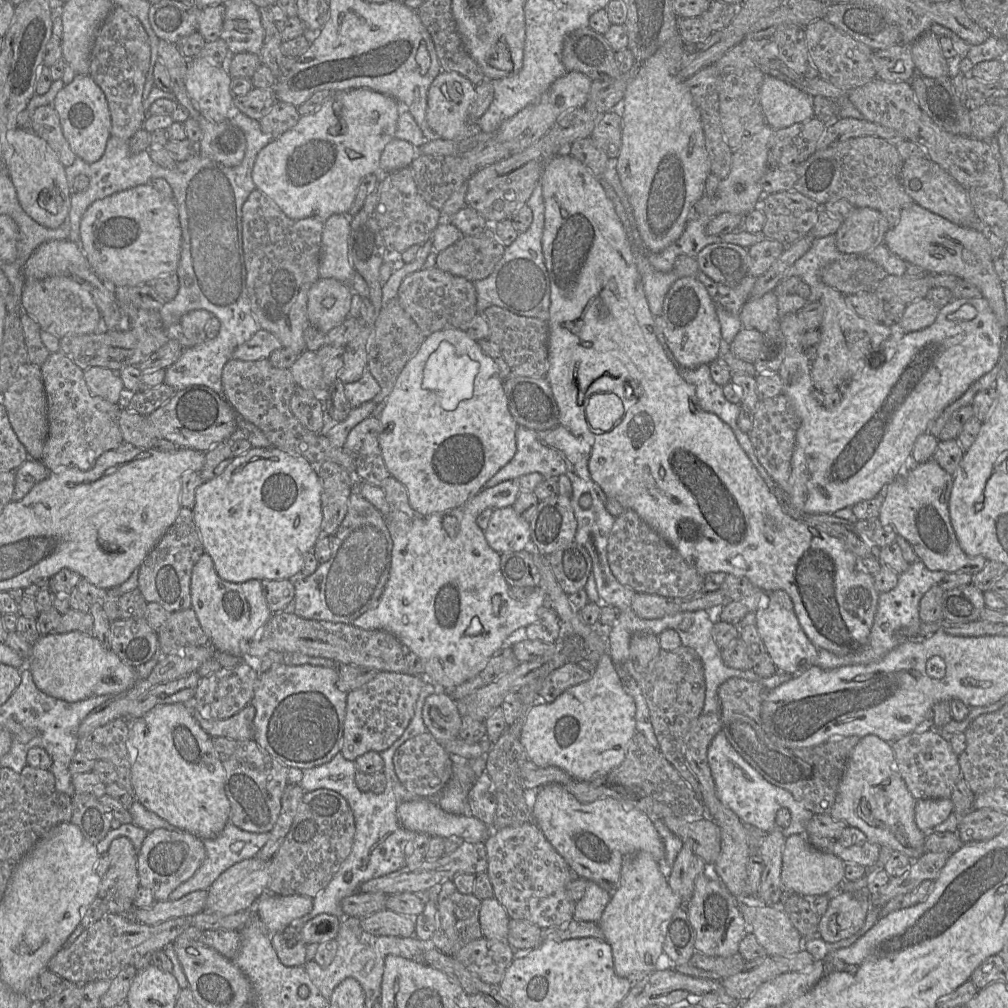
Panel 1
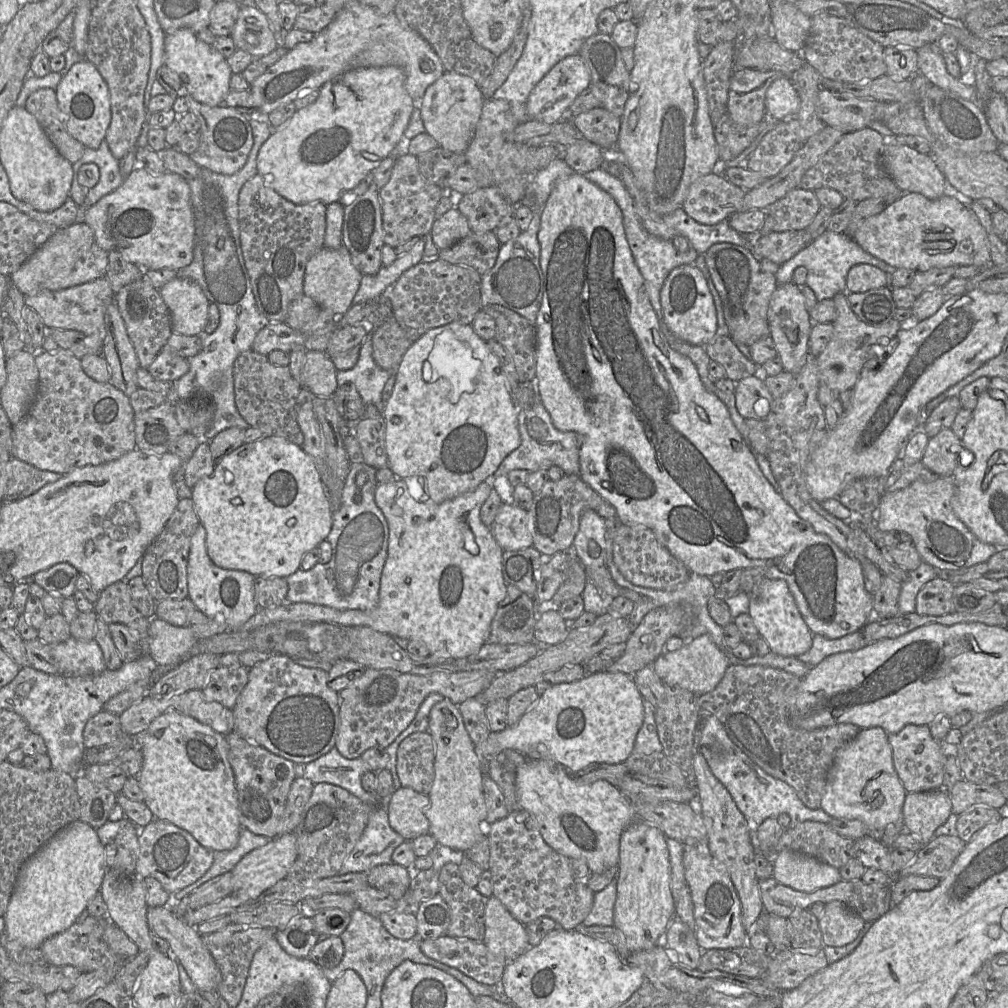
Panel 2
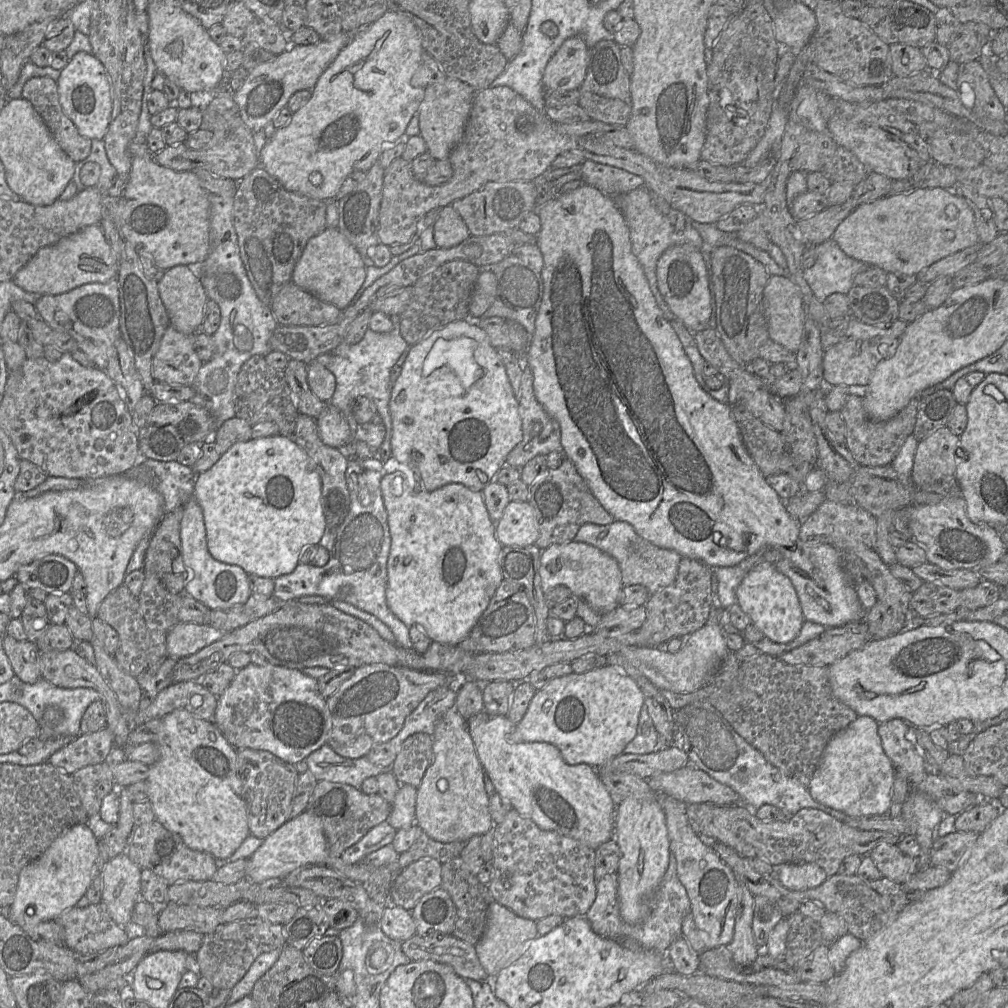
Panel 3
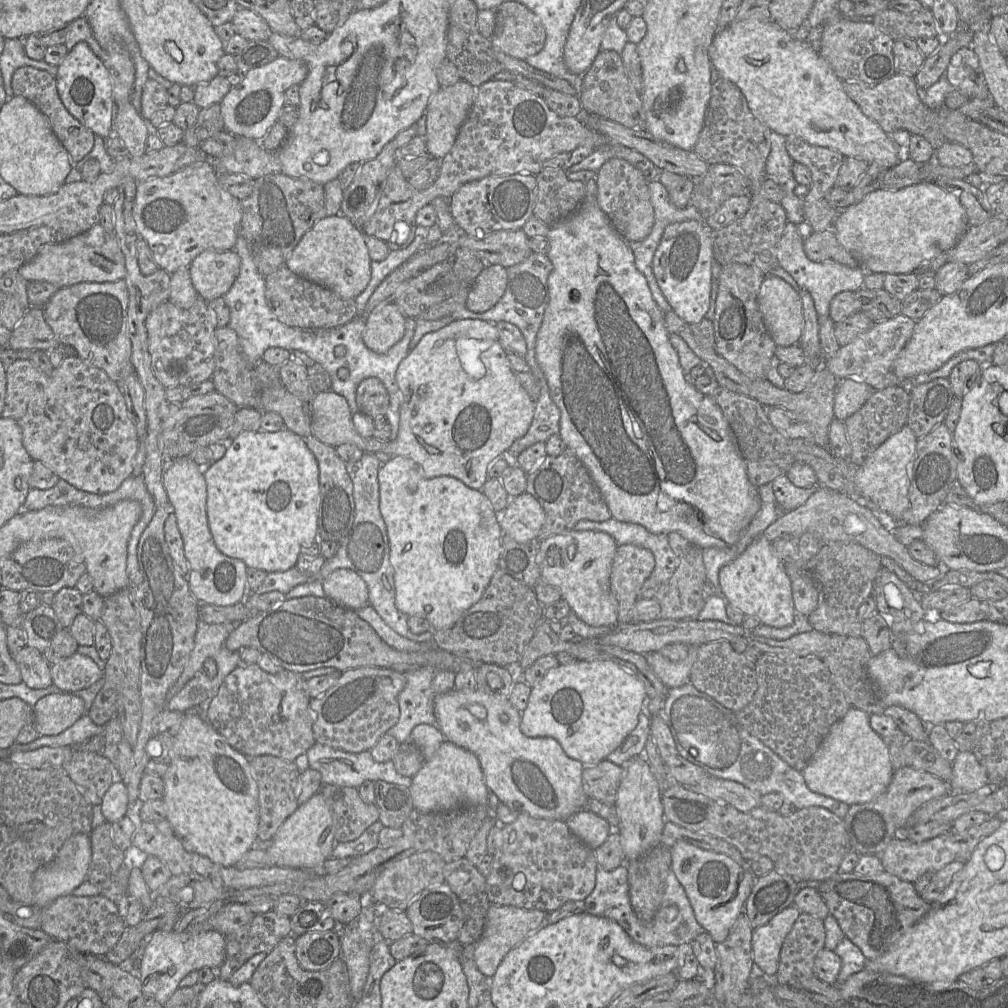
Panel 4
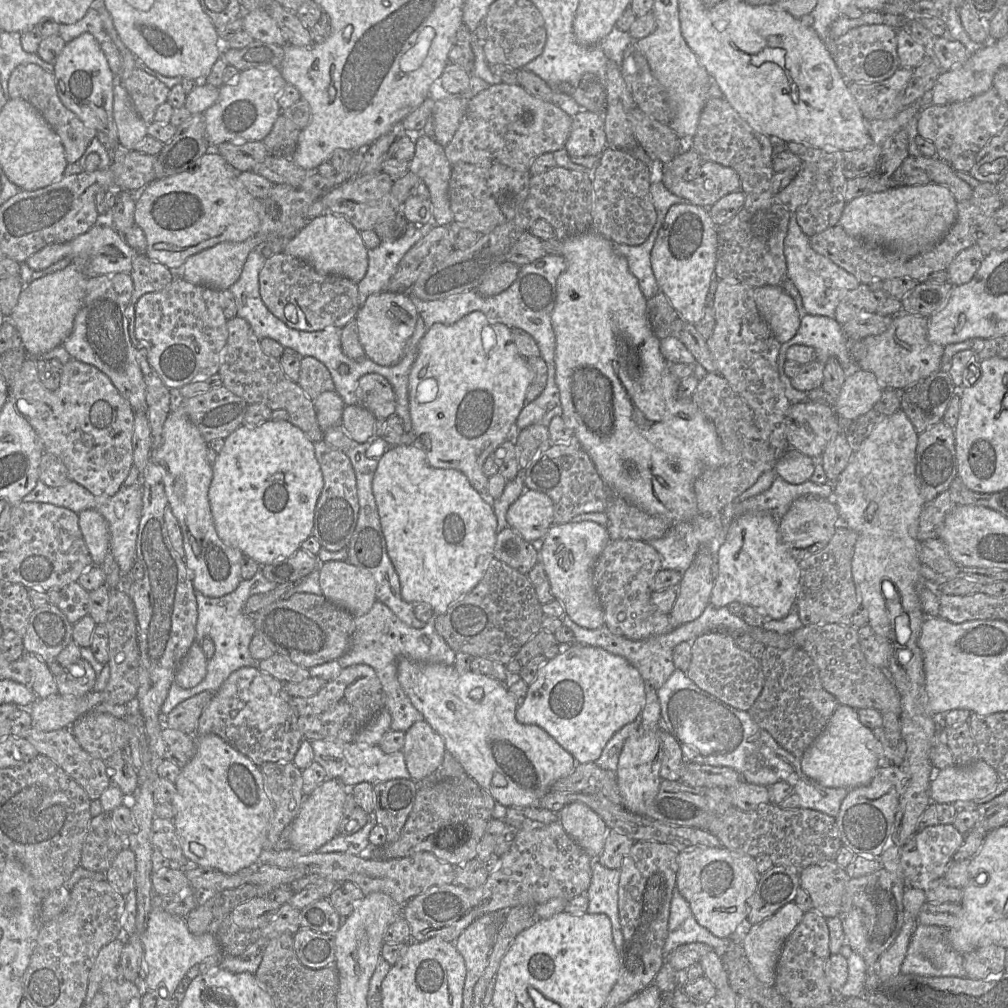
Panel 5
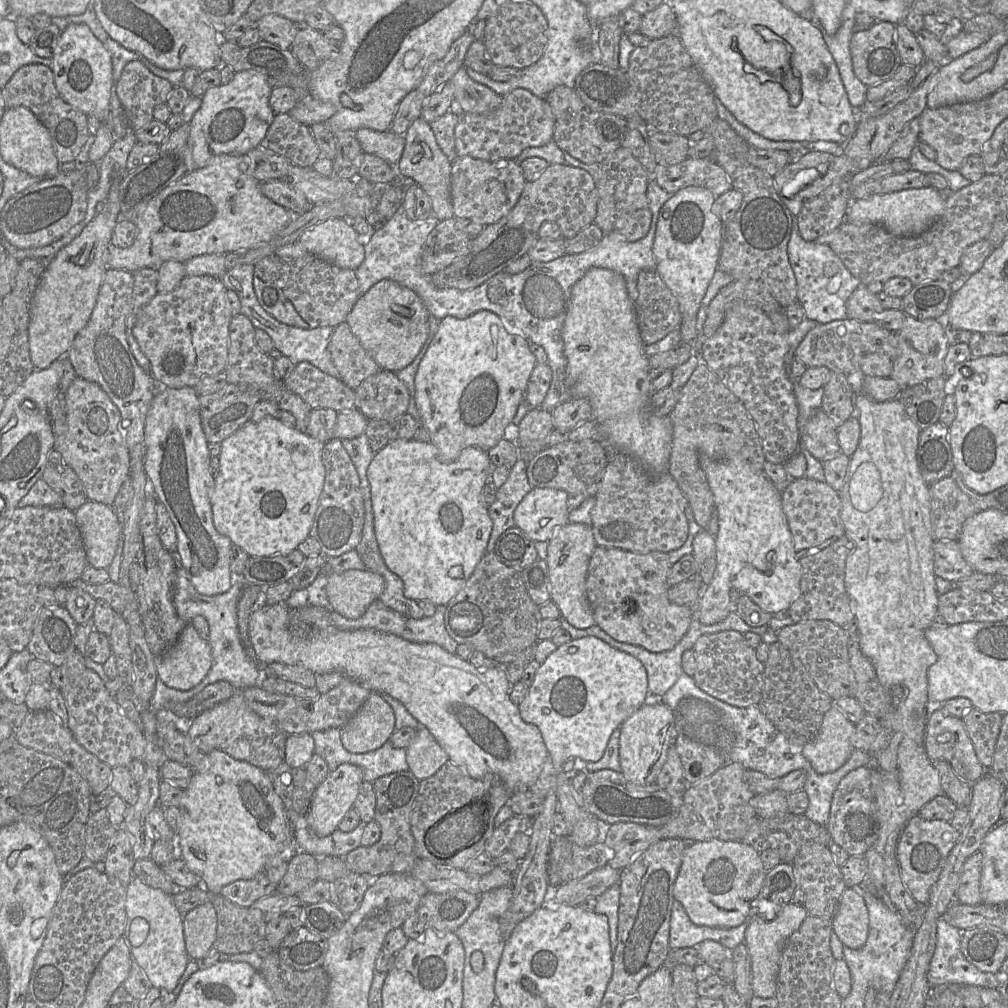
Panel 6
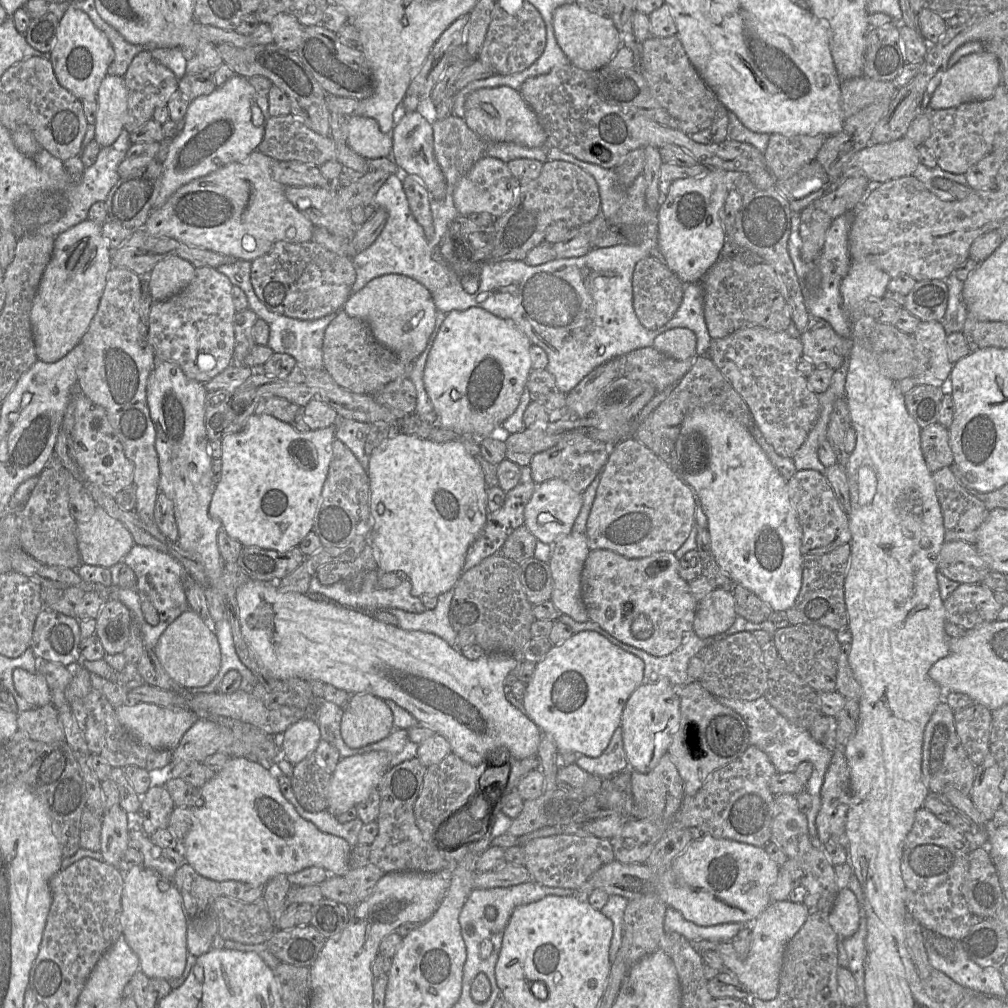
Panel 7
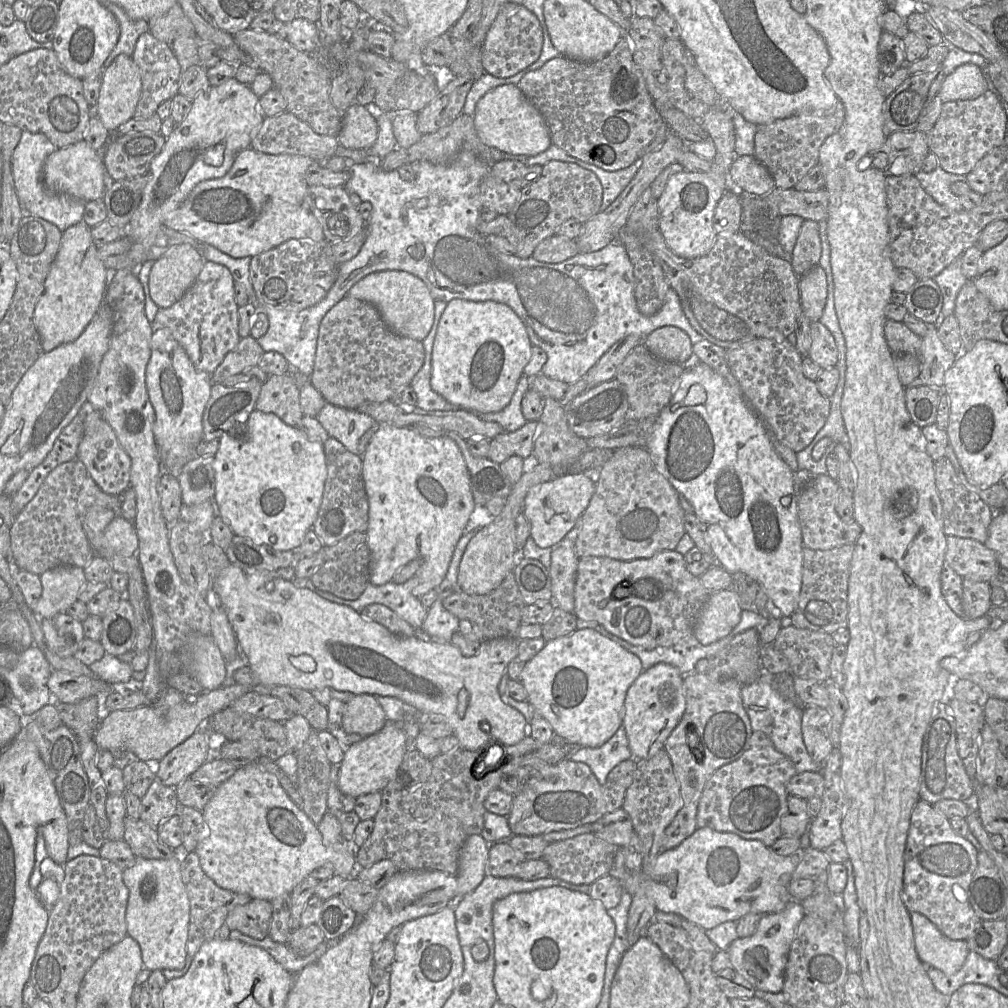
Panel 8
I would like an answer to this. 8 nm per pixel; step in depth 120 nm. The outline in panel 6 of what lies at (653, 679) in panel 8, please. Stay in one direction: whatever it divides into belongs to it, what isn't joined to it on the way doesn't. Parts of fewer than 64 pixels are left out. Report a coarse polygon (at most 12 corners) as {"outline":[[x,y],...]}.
{"outline":[[644,704],[620,728],[624,777],[655,784],[674,744],[675,717]]}

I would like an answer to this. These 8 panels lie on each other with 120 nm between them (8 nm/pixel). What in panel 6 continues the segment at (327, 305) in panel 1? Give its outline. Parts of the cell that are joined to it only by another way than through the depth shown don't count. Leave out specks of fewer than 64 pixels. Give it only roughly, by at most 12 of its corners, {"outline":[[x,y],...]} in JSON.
{"outline":[[347,219],[304,231],[297,242],[324,261],[351,270],[364,240]]}

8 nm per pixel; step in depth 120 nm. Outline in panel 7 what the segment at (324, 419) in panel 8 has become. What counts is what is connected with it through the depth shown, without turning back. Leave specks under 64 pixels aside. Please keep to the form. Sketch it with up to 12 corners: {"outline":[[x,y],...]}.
{"outline":[[337,415],[335,437],[368,471],[364,445],[369,424]]}

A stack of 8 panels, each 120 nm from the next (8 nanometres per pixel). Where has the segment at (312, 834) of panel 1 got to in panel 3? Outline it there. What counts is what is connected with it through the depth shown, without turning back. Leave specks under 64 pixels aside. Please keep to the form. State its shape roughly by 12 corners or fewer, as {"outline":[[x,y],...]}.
{"outline":[[317,782],[306,808],[341,857],[392,805],[349,784]]}

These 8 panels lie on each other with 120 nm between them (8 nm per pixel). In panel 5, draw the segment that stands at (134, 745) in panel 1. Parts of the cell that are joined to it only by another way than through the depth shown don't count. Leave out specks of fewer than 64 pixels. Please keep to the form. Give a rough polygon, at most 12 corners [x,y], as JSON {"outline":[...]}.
{"outline":[[217,735],[173,783],[192,865],[254,867],[273,816],[259,767]]}

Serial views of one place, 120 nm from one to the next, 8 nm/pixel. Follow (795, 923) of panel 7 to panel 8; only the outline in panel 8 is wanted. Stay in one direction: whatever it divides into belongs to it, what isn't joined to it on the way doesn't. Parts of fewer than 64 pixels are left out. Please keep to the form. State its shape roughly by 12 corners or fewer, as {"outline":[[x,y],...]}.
{"outline":[[790,901],[726,950],[755,990],[782,991],[804,911]]}

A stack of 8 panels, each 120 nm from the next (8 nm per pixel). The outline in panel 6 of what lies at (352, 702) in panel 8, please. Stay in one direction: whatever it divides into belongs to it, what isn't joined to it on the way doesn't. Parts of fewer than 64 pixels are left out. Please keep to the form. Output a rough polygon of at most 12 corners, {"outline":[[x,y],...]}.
{"outline":[[371,692],[341,729],[351,753],[380,748],[395,715]]}

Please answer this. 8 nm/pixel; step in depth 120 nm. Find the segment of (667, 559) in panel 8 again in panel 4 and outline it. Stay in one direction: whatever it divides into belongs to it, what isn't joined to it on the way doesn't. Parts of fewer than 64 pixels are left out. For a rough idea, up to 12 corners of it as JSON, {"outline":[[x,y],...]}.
{"outline":[[633,544],[618,545],[610,585],[620,624],[650,578],[655,557]]}

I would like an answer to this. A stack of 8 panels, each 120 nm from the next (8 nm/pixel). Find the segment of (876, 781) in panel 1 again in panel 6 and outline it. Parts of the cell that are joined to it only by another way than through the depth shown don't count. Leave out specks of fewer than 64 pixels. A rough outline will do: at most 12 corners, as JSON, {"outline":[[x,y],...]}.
{"outline":[[832,707],[803,756],[832,773],[853,751],[855,724]]}

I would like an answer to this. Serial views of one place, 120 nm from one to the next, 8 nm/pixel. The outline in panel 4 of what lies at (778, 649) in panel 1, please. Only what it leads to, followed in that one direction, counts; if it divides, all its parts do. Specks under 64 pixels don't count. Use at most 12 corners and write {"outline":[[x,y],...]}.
{"outline":[[764,535],[722,567],[727,603],[763,625],[794,621],[791,580]]}

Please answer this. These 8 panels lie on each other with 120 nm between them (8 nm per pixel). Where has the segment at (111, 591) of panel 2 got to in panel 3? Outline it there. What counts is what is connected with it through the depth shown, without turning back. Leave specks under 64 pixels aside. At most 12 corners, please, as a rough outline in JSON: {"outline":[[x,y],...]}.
{"outline":[[124,584],[96,618],[116,630],[113,657],[136,678],[147,667],[149,634],[137,597]]}

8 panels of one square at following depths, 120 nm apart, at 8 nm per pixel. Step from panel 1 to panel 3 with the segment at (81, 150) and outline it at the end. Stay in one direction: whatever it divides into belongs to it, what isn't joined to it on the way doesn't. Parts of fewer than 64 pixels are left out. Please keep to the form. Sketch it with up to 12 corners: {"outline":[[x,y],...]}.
{"outline":[[77,52],[56,83],[62,111],[79,134],[103,140],[109,77],[93,54]]}

